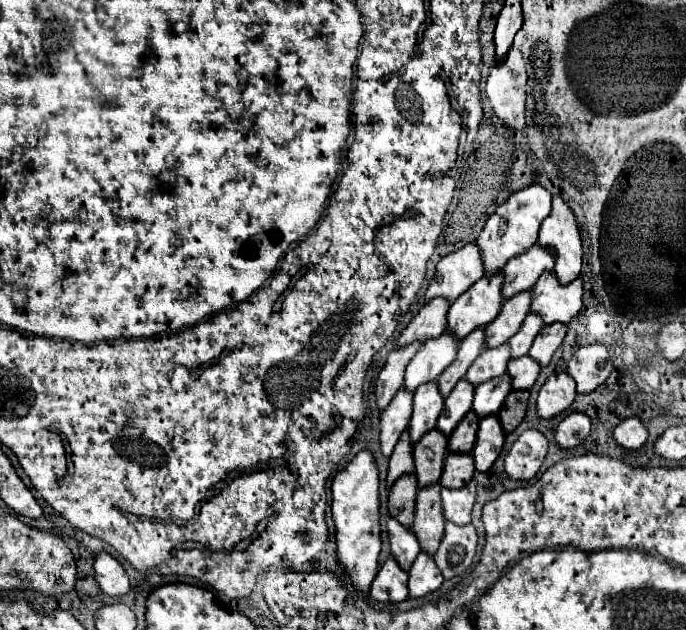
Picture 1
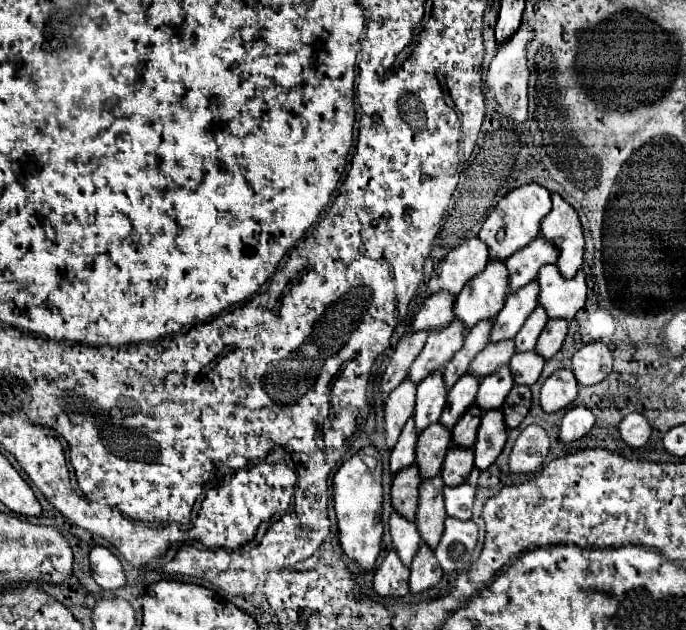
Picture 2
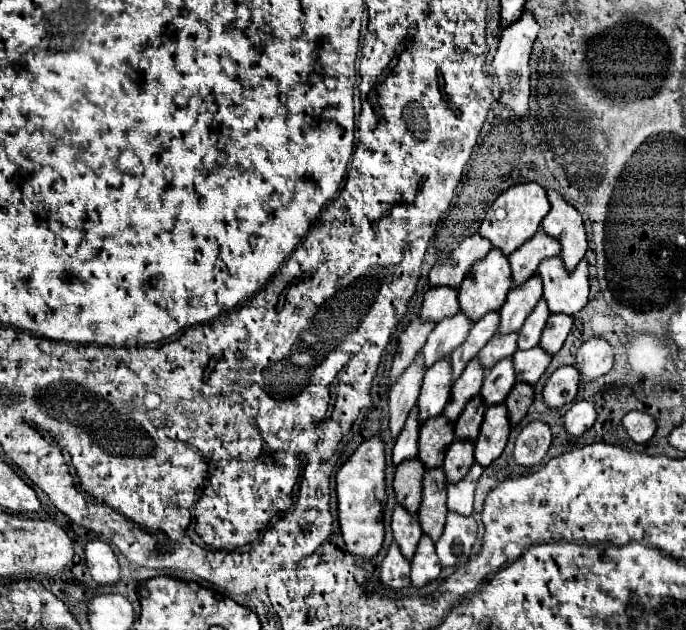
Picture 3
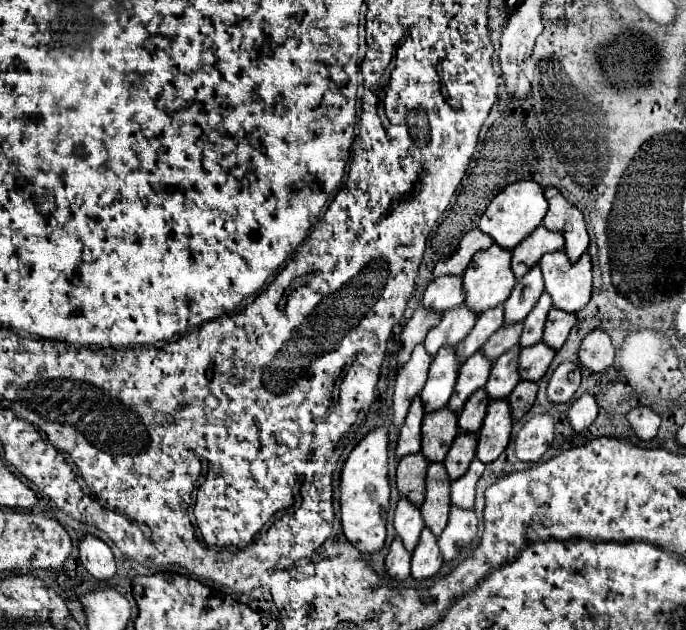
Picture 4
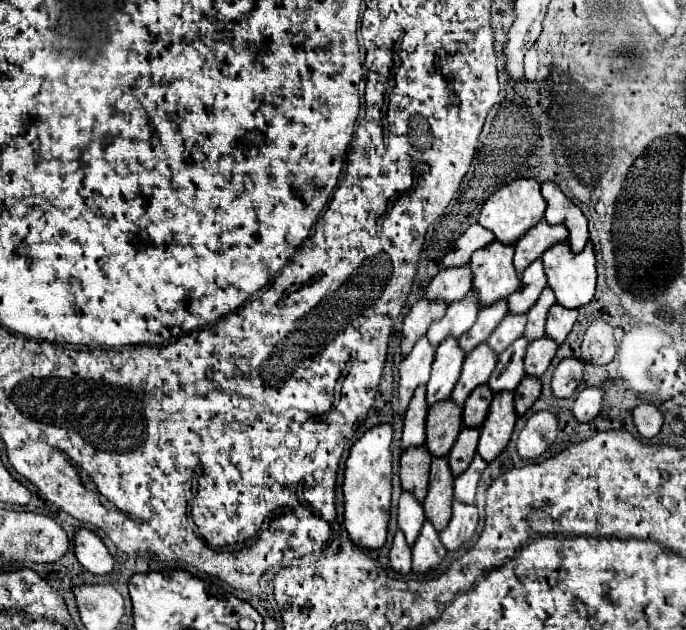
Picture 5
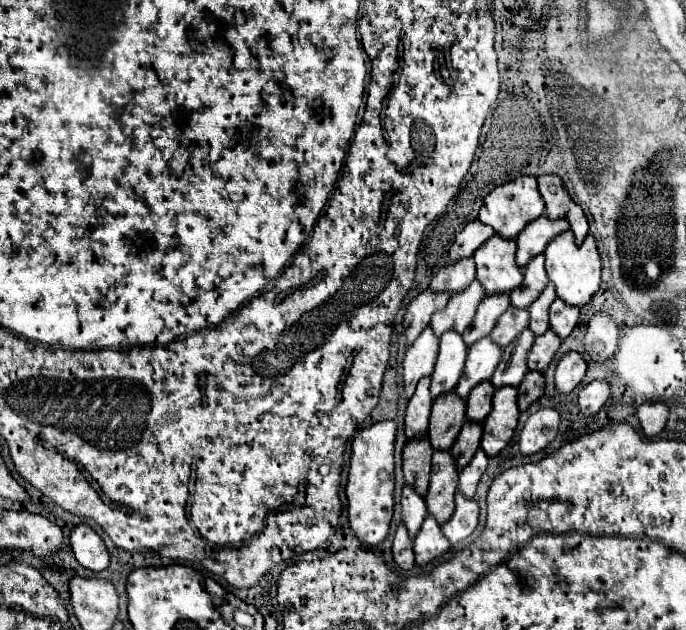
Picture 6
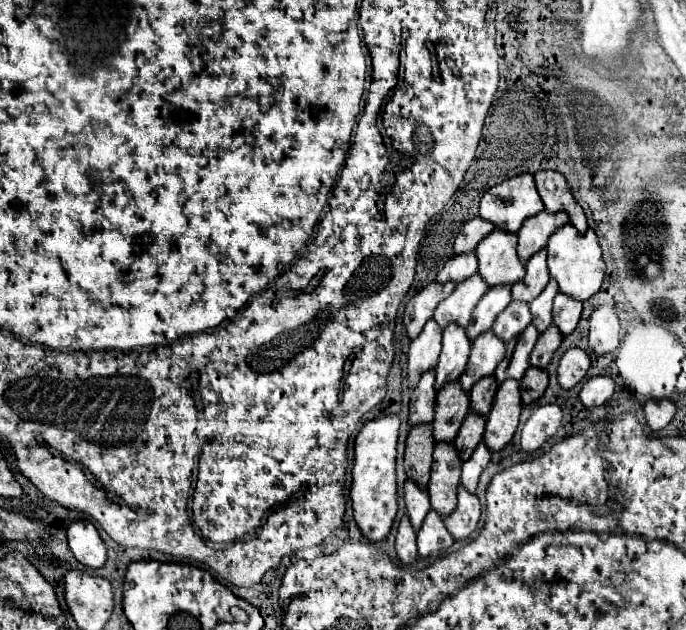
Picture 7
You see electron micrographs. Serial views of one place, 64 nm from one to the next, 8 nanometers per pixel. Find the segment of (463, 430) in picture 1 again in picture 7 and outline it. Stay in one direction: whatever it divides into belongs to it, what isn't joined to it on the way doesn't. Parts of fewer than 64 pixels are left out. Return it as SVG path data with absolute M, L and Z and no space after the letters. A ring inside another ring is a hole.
M488 376L480 382L476 382L470 392L470 412L478 414L478 416L486 416L492 408L496 388L498 388L498 382L494 376Z

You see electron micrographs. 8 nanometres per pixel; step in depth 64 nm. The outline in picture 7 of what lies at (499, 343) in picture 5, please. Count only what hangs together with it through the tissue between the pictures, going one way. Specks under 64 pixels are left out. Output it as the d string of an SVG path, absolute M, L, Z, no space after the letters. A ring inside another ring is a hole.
M510 302L506 306L506 310L496 318L494 326L492 326L492 332L508 342L516 336L520 336L520 332L530 324L532 316L530 316L530 310L528 310L528 304L516 304L516 302Z

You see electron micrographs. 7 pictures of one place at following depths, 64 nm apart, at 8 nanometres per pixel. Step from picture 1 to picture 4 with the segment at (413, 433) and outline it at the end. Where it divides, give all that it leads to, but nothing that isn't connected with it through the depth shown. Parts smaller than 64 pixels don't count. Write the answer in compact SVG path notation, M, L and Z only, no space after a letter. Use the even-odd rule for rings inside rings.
M442 348L436 354L436 360L432 360L428 380L420 392L424 414L436 412L448 404L456 384L456 376L458 376L458 368L456 368L454 348Z

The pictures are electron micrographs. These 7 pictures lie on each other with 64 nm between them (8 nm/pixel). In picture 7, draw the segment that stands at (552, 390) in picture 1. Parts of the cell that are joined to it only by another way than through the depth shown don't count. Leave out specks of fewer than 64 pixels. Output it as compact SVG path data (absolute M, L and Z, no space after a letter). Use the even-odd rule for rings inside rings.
M570 348L562 358L560 358L560 366L558 366L558 384L564 390L574 388L584 376L586 370L590 368L590 356L588 352L580 350L580 348Z

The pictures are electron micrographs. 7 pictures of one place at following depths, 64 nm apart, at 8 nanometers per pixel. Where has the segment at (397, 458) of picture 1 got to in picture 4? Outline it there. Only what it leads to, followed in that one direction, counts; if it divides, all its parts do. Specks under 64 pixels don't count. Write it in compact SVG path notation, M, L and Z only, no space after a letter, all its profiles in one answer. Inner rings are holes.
M416 398L410 406L410 412L406 416L406 422L400 430L400 438L398 438L398 446L396 446L396 456L408 456L408 454L416 454L420 452L420 426L422 426L422 418L424 418L424 410L420 404L420 398Z

